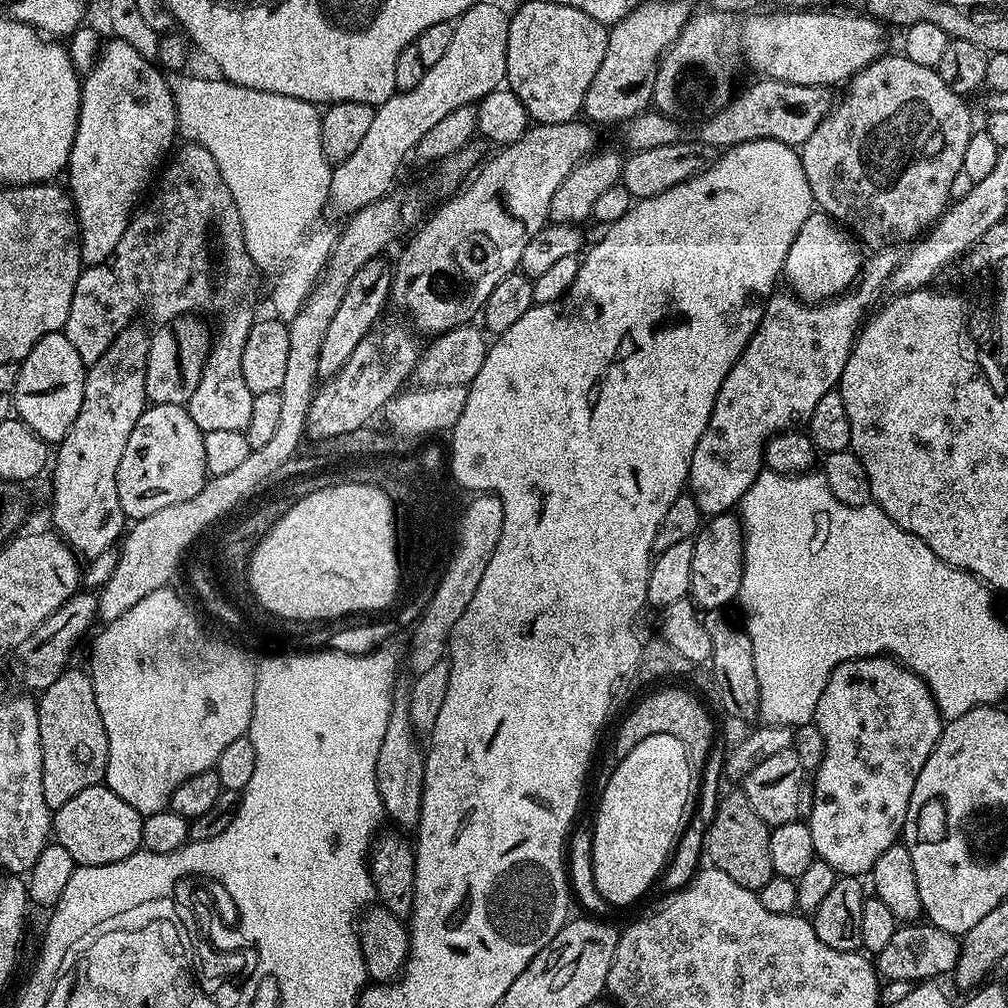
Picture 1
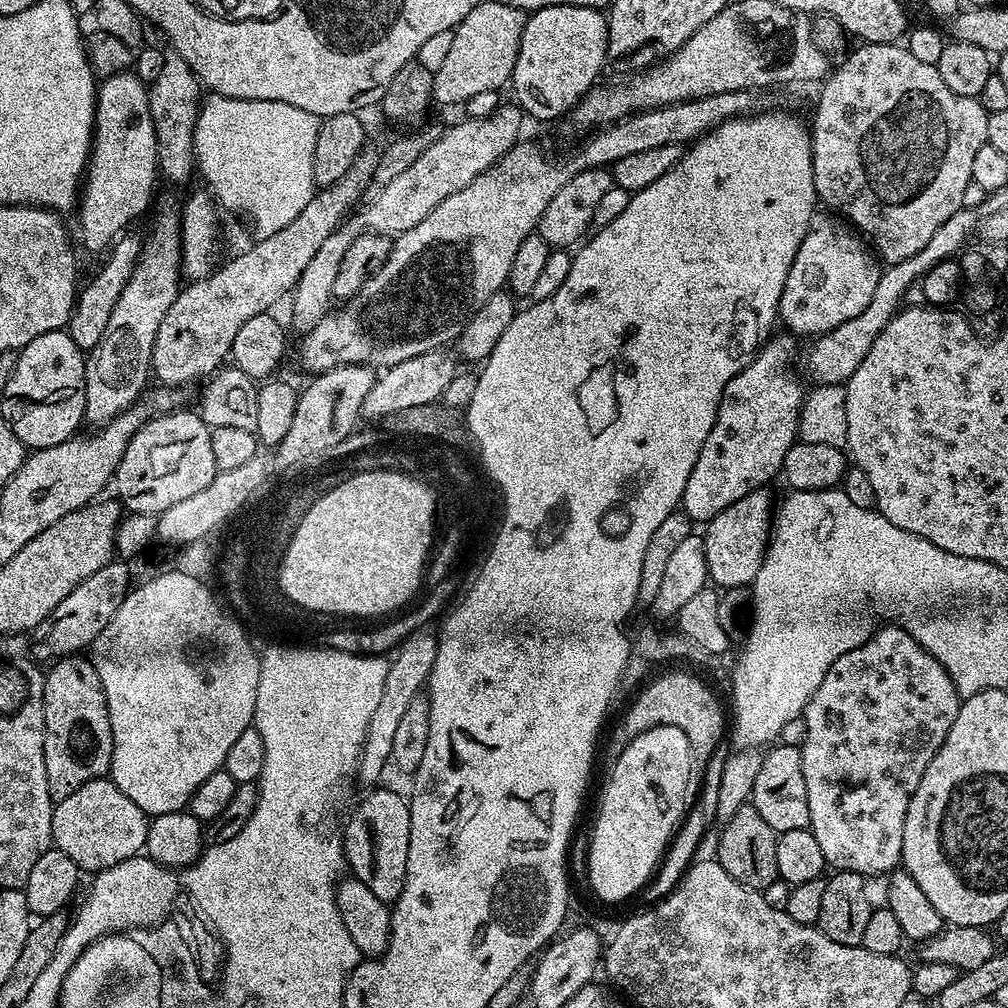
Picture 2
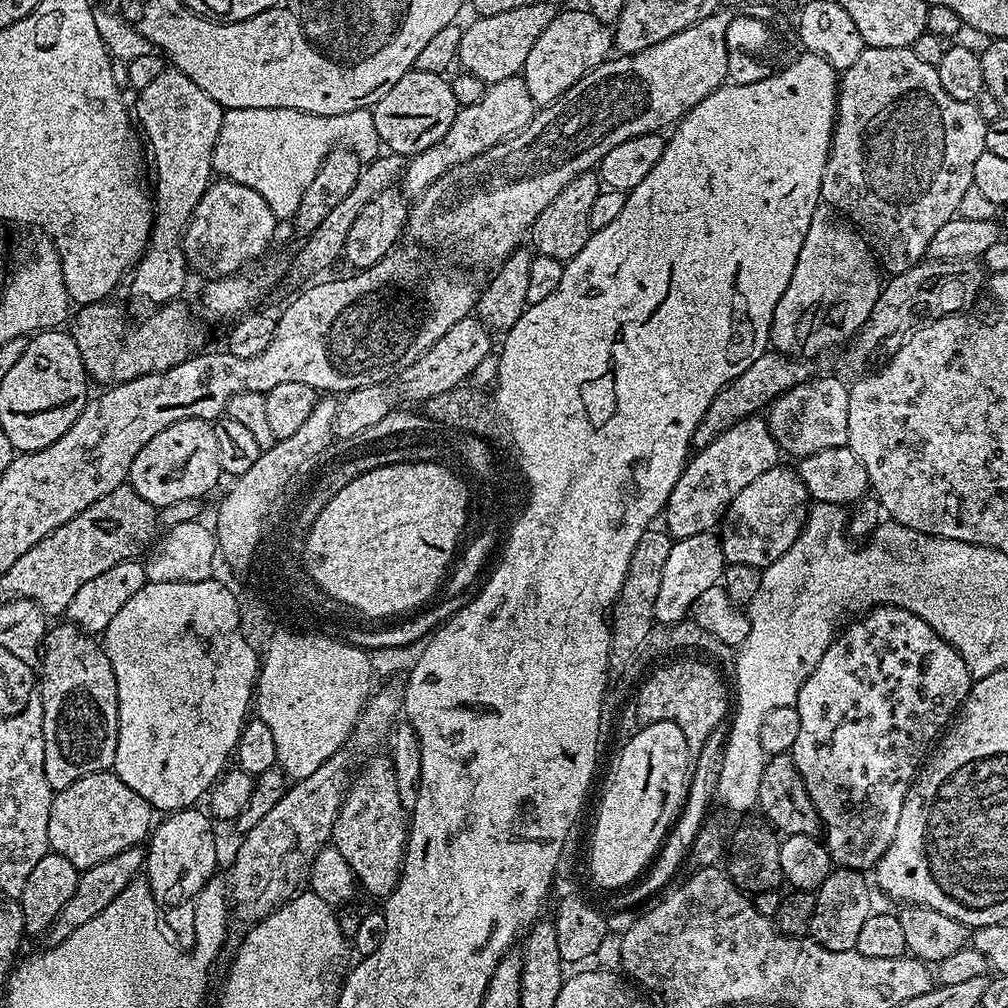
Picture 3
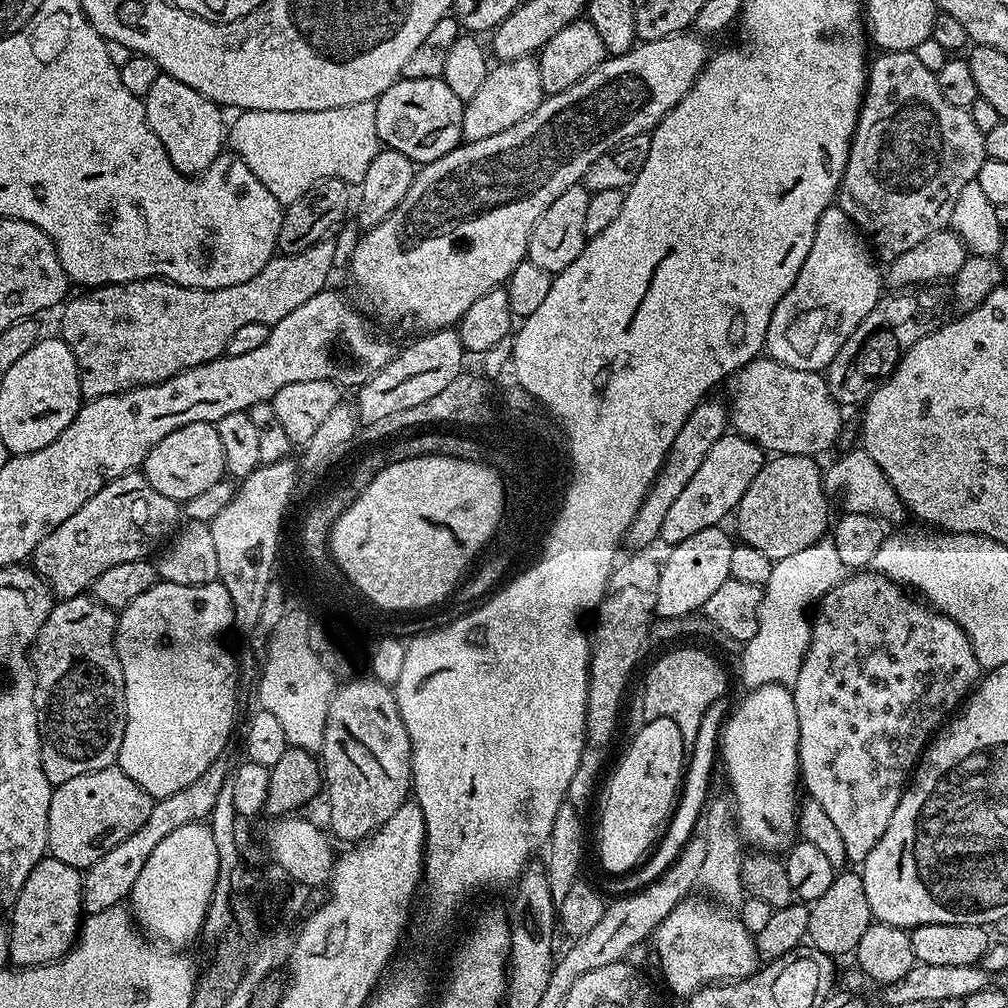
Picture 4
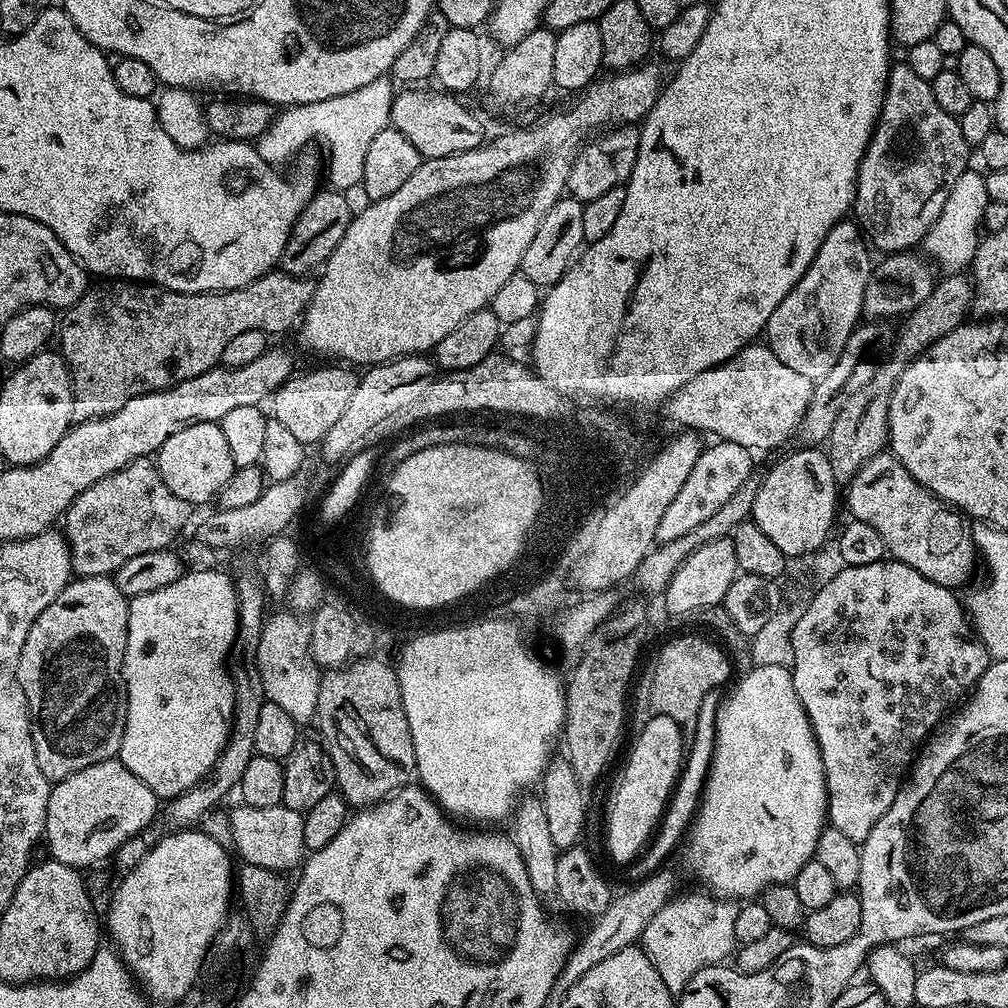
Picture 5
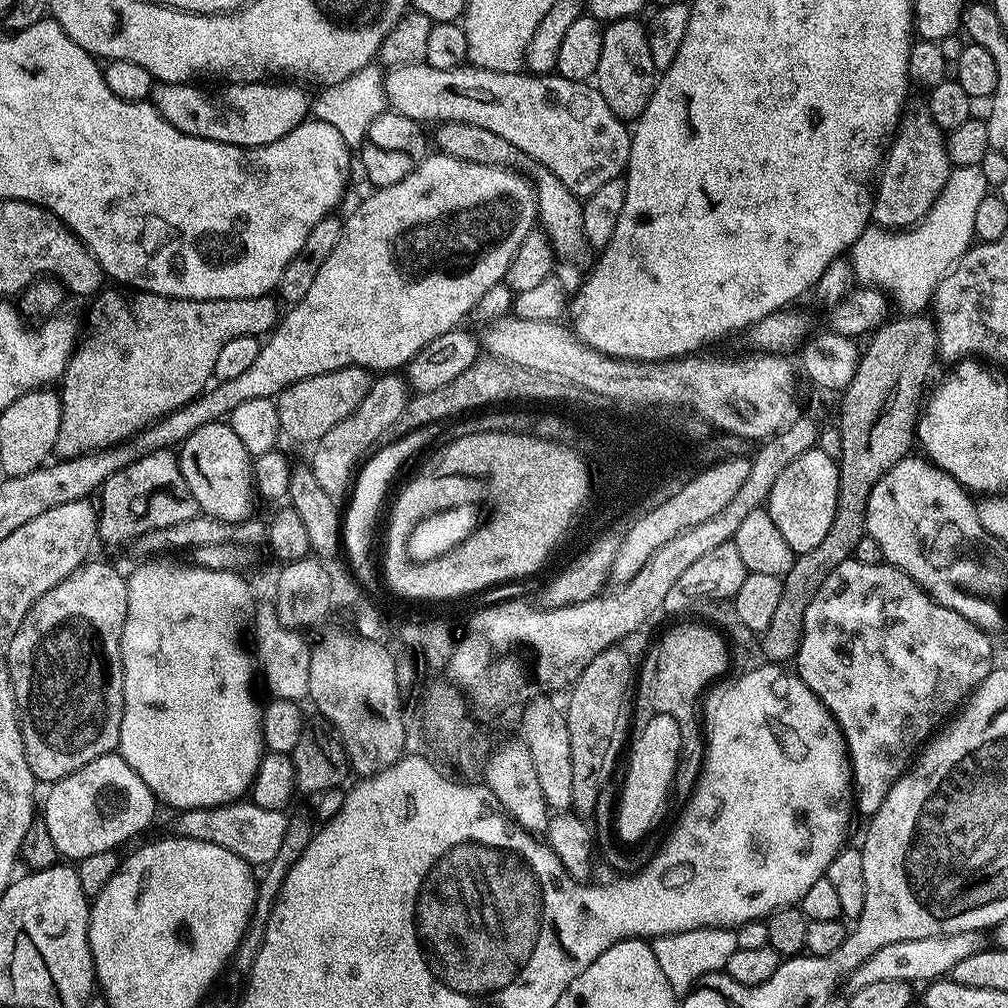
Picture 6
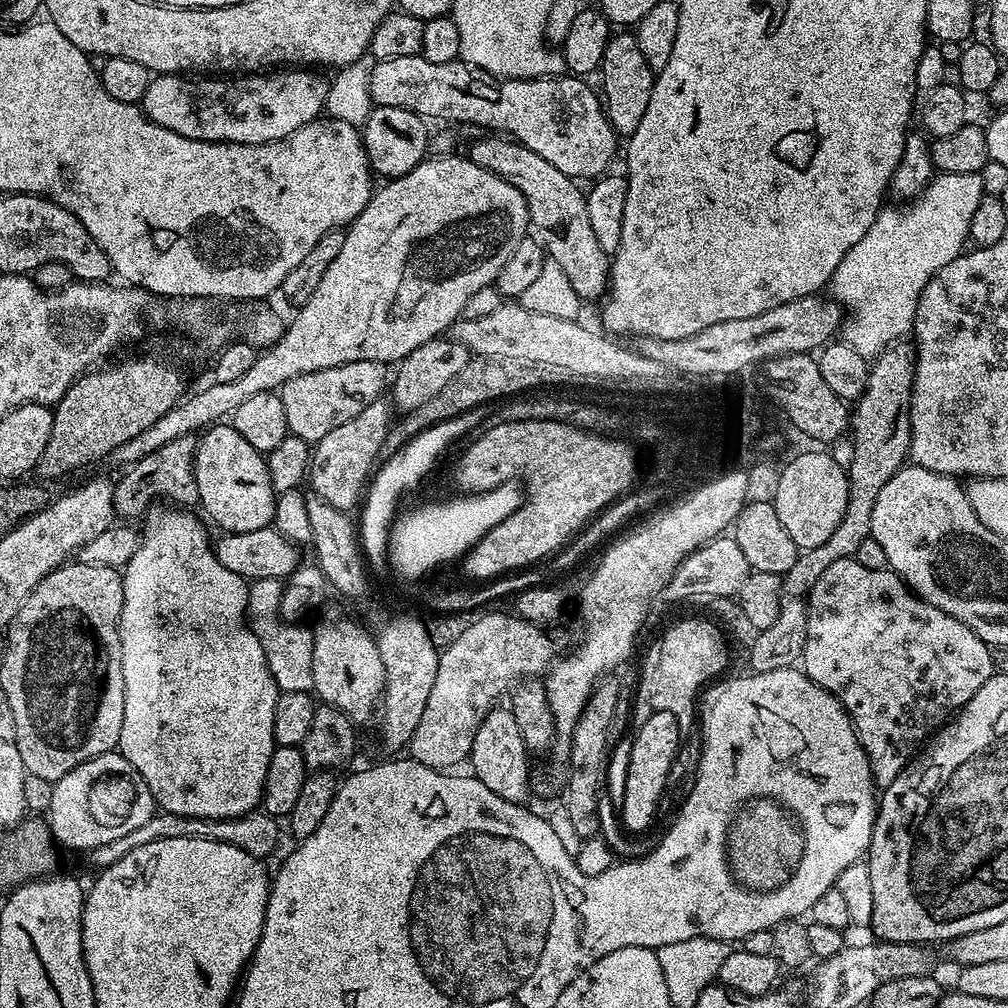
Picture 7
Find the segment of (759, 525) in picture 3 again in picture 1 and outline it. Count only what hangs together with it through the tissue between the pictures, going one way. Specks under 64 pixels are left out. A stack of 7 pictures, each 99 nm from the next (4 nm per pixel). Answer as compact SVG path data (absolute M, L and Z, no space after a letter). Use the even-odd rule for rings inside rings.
M732 514L713 516L692 540L694 562L690 562L690 596L697 609L724 610L737 599L744 569L744 529Z

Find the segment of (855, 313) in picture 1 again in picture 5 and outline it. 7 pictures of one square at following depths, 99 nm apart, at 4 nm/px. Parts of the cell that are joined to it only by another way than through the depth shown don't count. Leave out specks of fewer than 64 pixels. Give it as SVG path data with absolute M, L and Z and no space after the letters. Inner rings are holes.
M729 440L709 443L694 465L694 470L690 470L690 478L686 478L682 490L678 490L674 502L670 502L666 509L666 514L662 514L662 522L658 522L656 544L674 542L674 538L690 534L690 530L706 522L706 518L714 518L714 514L722 510L723 504L734 495L738 486L753 479L752 456L753 453L749 449Z

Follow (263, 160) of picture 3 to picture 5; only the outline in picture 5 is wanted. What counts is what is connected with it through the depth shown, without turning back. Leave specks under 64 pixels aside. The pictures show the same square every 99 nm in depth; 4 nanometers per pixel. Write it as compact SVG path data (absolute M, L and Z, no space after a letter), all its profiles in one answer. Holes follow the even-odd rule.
M379 76L374 82L362 86L362 90L350 90L350 94L338 94L338 98L326 98L326 102L306 102L305 104L293 104L285 107L284 112L275 117L268 128L256 137L254 147L256 153L273 166L284 166L289 161L300 155L312 143L317 140L328 147L328 160L326 156L326 172L328 168L328 180L333 189L349 190L361 183L364 179L364 167L366 166L366 150L370 150L370 142L378 138L378 134L384 128L389 127L392 119L392 98L394 84L388 76Z

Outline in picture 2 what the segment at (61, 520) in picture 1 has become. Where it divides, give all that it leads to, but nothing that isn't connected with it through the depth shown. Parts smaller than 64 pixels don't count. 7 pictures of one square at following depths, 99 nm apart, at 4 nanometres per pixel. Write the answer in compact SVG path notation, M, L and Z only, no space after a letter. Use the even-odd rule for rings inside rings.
M179 207L164 208L153 218L152 229L143 241L140 257L130 274L130 282L122 286L102 338L87 353L84 362L84 418L89 425L108 424L118 414L133 407L148 384L148 376L150 380L153 375L154 338L158 334L158 326L162 326L162 318L166 318L166 310L174 306L174 298L178 298L182 287L181 223Z

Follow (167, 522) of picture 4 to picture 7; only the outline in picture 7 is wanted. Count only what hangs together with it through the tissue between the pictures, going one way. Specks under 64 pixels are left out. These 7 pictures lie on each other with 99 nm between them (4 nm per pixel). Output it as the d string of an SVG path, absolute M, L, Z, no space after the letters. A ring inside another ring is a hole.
M195 435L183 436L182 438L174 438L174 442L166 442L166 446L162 446L162 450L158 450L154 454L146 454L146 458L142 458L137 464L131 465L127 469L128 472L119 481L115 481L114 487L114 506L116 507L116 516L140 516L143 517L157 502L171 502L176 506L192 506L198 501L198 486L194 478L194 470L192 469L192 459L196 456L196 446L198 440Z

